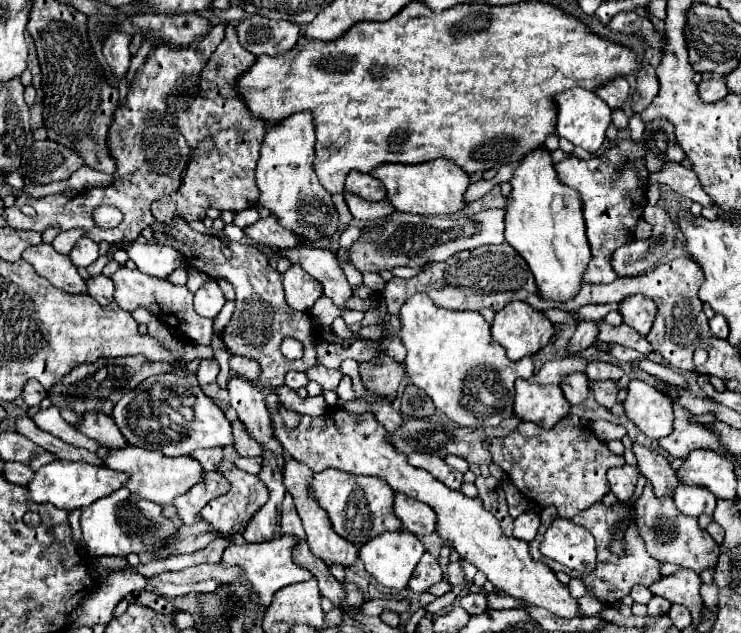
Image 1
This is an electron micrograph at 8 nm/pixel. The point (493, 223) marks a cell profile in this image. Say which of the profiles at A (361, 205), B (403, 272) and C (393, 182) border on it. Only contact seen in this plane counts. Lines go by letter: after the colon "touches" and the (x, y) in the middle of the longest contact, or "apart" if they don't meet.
A: touches (388, 215)
B: touches (406, 265)
C: touches (415, 213)

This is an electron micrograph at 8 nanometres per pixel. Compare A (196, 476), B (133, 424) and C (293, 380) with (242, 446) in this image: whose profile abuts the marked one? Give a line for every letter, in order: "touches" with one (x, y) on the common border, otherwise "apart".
A: apart
B: touches (233, 433)
C: apart

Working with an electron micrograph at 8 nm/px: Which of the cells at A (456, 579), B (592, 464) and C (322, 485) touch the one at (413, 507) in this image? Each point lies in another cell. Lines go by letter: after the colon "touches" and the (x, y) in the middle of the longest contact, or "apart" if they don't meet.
A: apart
B: apart
C: touches (395, 512)

